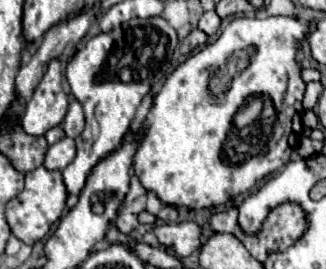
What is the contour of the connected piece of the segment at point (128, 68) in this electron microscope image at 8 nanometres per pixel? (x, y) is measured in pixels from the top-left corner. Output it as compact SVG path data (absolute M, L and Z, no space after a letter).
M162 16L148 20L134 18L128 24L114 28L112 32L100 32L98 36L90 38L86 46L78 50L68 62L66 78L70 90L86 112L86 128L74 140L76 158L62 170L68 194L80 194L92 168L106 154L116 152L122 146L124 136L130 130L130 122L134 120L136 108L152 88L152 80L164 78L166 70L170 70L176 46L176 30Z

